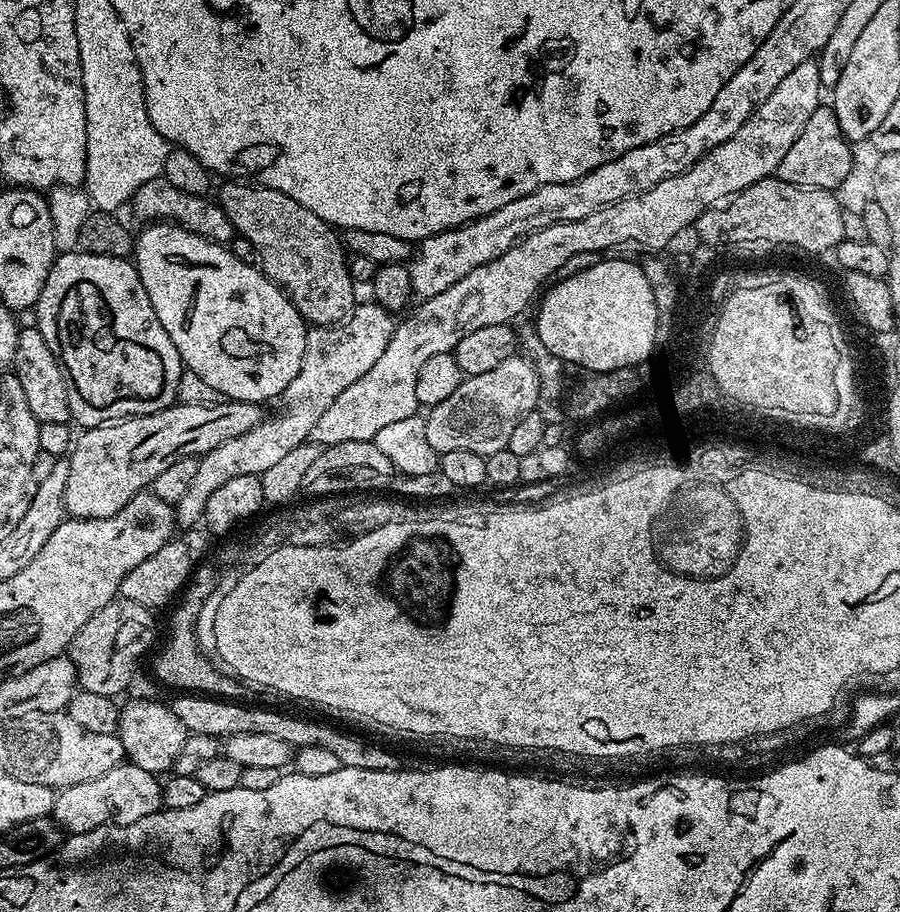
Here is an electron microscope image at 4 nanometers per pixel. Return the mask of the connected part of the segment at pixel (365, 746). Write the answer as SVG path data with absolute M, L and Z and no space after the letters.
M176 694L170 700L174 714L178 714L178 722L188 728L189 733L198 736L215 736L227 738L234 734L274 734L274 738L282 738L282 742L305 748L306 746L322 746L330 750L345 768L358 770L390 770L397 771L402 761L392 752L363 740L360 736L351 736L348 732L339 732L328 724L319 724L316 720L303 720L300 716L291 716L288 712L275 712L272 708L247 708L247 703L237 702L232 698L209 698L204 694Z

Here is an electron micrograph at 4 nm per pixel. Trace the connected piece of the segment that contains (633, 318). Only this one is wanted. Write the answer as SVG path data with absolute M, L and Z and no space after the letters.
M605 260L590 265L581 273L553 283L547 289L548 297L540 308L540 328L549 332L550 341L572 360L584 361L592 368L603 368L608 364L623 364L623 361L638 360L652 343L653 321L658 314L655 292L649 273L643 267L633 268L629 264L607 264Z

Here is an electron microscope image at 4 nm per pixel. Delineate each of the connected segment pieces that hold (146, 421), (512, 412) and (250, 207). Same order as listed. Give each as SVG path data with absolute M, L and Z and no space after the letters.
M227 399L224 404L188 405L181 402L168 408L158 410L145 416L129 416L126 420L117 420L110 424L100 424L96 428L81 431L75 437L67 457L70 466L70 479L66 481L64 495L64 511L69 517L77 520L93 520L94 518L110 518L110 514L118 514L134 494L145 491L162 470L174 466L187 456L197 458L205 456L214 446L222 446L222 442L230 442L230 438L238 438L238 434L246 434L246 430L254 430L258 422L264 419L265 409L259 404Z
M517 354L506 358L506 362L500 363L498 366L494 366L494 370L486 370L486 374L478 374L477 376L470 376L464 378L461 385L458 386L454 394L451 394L441 404L434 405L430 408L430 411L426 416L426 434L430 437L430 446L434 446L434 450L441 454L449 452L450 450L474 450L474 454L482 454L485 458L494 454L496 451L500 451L508 446L510 437L514 435L514 430L518 427L518 422L522 422L522 418L526 418L526 414L530 414L530 409L534 407L534 402L537 401L537 386L536 376L533 375L532 360L527 364L521 363L521 355Z
M255 182L221 184L224 185L220 188L218 203L226 218L230 218L235 235L244 236L246 242L250 242L260 271L284 291L305 321L312 326L331 326L347 320L358 303L358 288L352 279L350 260L346 255L341 233L318 218L314 210L306 210L306 206L294 202L294 198L278 190L263 188Z

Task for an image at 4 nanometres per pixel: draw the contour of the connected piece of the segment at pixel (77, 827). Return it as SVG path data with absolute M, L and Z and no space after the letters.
M123 762L106 771L93 781L80 782L57 791L50 816L65 833L89 832L95 828L107 828L110 824L126 826L154 814L162 807L162 780L150 770L131 762Z

